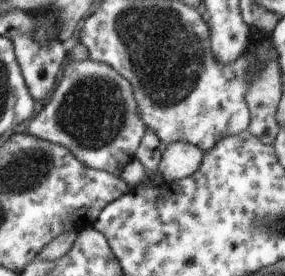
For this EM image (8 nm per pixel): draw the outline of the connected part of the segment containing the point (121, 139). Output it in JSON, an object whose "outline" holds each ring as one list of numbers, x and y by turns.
{"outline":[[88,59,65,66,53,96,41,115,29,122,27,130,41,140,71,150,89,168,120,176,123,168,135,159,141,138,148,129,141,121,128,80,111,66]]}

